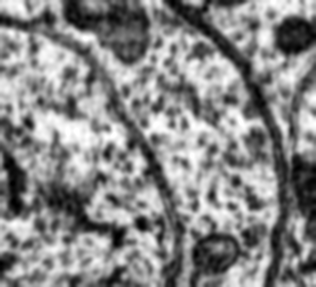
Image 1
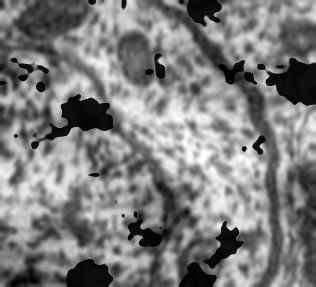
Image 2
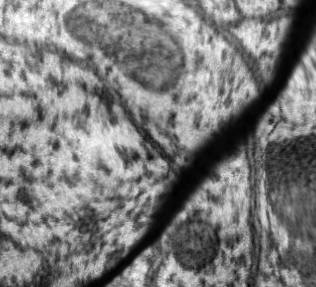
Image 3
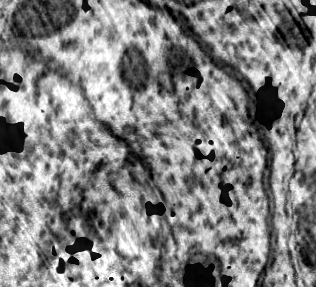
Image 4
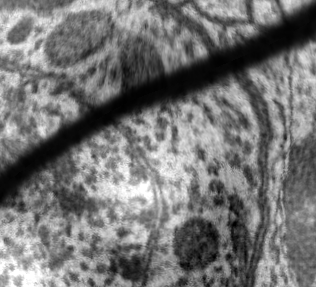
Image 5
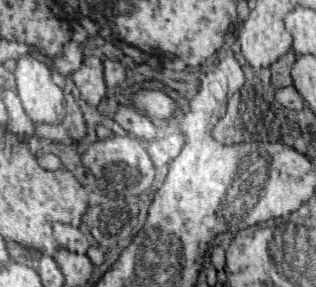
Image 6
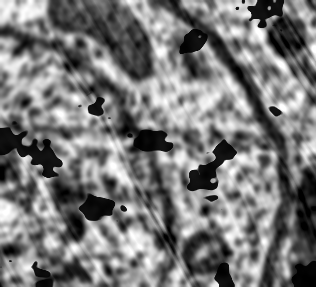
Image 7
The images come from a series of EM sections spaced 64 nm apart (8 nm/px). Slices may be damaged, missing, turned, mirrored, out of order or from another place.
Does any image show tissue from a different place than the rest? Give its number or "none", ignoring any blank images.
6

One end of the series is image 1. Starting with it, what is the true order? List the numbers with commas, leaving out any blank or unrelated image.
1, 3, 7, 5, 2, 4

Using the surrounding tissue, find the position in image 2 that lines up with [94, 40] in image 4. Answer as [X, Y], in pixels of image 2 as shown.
[98, 37]

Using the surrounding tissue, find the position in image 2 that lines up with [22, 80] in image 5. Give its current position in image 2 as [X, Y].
[13, 50]

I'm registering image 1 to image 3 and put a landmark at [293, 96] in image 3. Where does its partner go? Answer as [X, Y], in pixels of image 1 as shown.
[308, 97]

